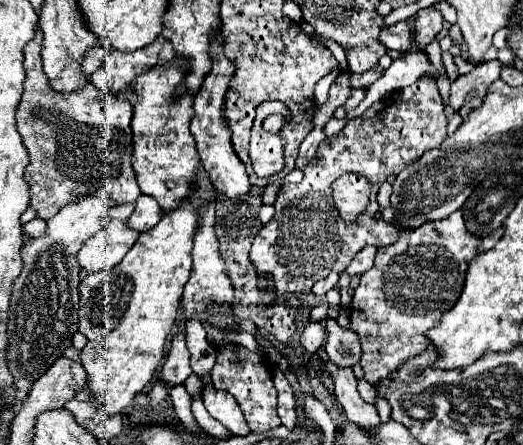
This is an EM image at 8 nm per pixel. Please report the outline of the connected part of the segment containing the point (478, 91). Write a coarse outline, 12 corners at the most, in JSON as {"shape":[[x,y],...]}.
{"shape":[[493,59],[451,83],[451,107],[483,99],[503,63]]}

